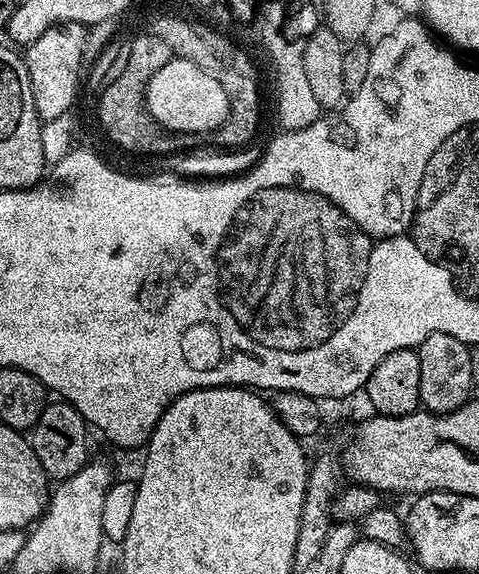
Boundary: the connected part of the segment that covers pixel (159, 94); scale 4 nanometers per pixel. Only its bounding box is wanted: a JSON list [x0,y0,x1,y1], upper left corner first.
[145,58,227,136]

